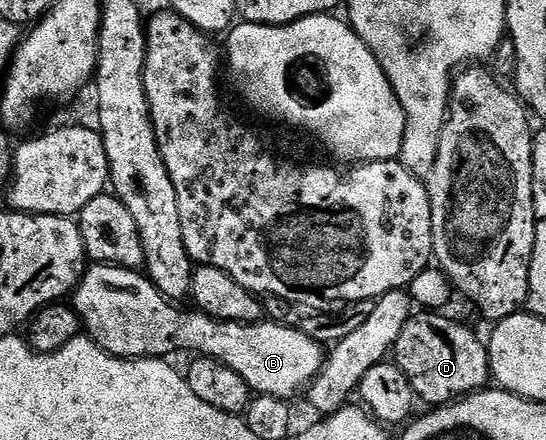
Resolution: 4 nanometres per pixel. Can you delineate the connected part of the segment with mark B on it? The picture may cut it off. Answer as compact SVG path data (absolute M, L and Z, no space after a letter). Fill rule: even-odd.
M93 264L80 275L72 295L71 302L77 314L81 317L84 333L93 339L99 348L106 350L117 358L160 358L168 359L168 354L176 350L197 350L203 358L214 358L222 362L231 372L239 372L249 385L254 395L275 396L293 400L297 393L304 391L312 382L314 375L321 371L321 365L327 357L322 343L311 340L311 336L303 336L290 326L281 326L272 320L259 322L220 322L211 316L198 312L196 309L180 310L180 305L174 304L159 292L154 282L149 281L144 273L126 270L124 266L108 264Z

